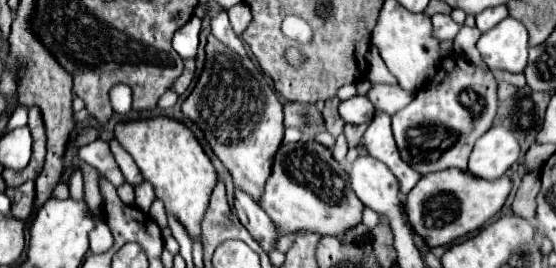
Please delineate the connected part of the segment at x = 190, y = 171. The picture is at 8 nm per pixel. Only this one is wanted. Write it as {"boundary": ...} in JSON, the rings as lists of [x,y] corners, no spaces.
{"boundary":[[[156,117],[118,123],[116,139],[134,157],[142,177],[154,185],[156,197],[164,203],[166,211],[184,225],[190,239],[202,241],[202,221],[210,203],[210,193],[216,185],[216,169],[192,131],[174,119]]]}

